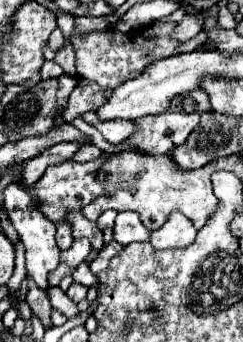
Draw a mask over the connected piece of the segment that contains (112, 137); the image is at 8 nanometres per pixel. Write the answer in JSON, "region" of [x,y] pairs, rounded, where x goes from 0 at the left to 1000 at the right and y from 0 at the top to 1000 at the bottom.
{"region":[[[358,325],[333,336],[342,354],[358,354],[366,365],[383,365],[449,418],[498,418],[506,406],[531,401],[531,389],[547,389],[547,377],[564,377],[564,365],[547,365],[547,354],[514,354],[514,348],[465,348],[465,354],[416,354],[391,325]]]}

